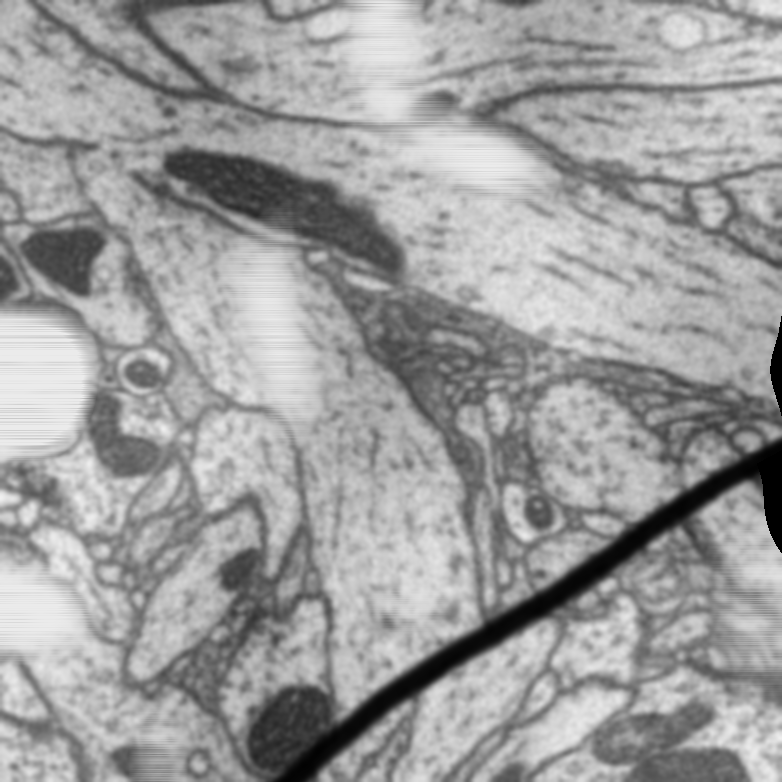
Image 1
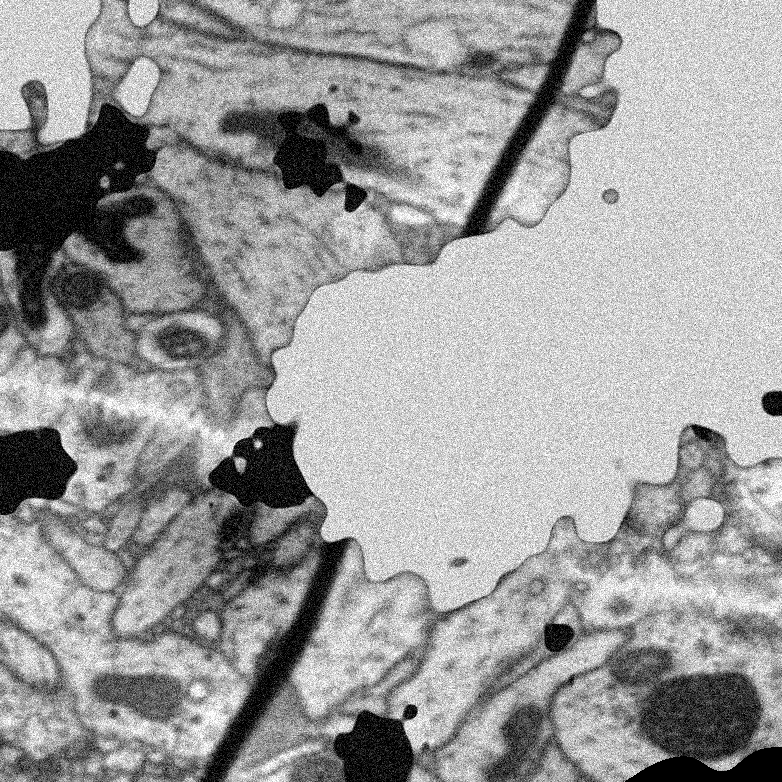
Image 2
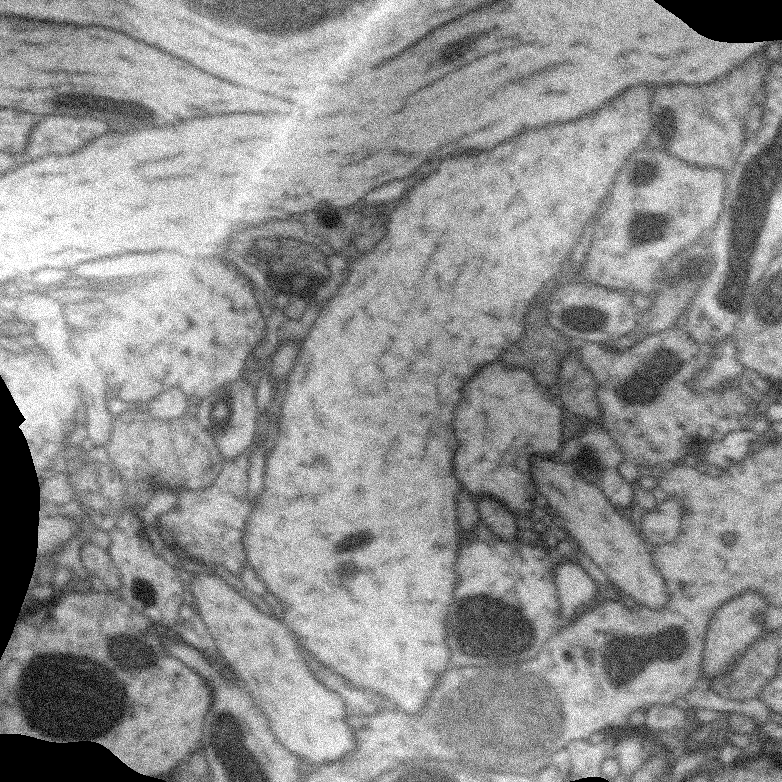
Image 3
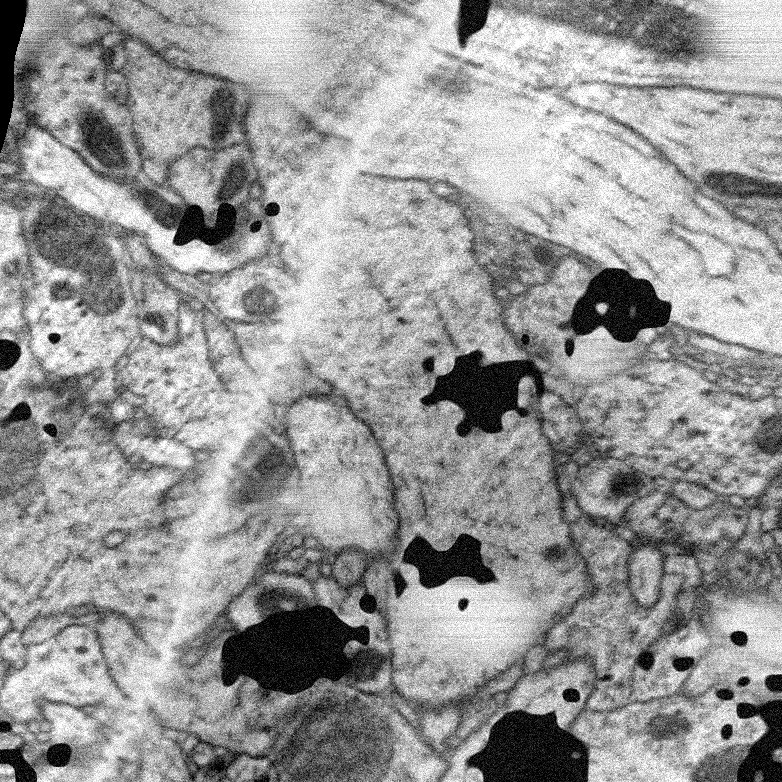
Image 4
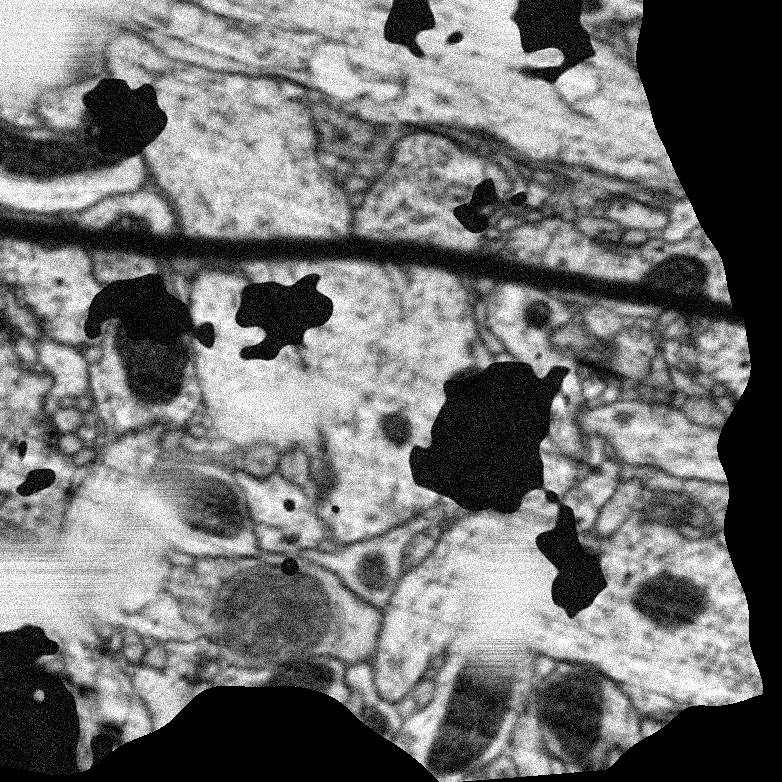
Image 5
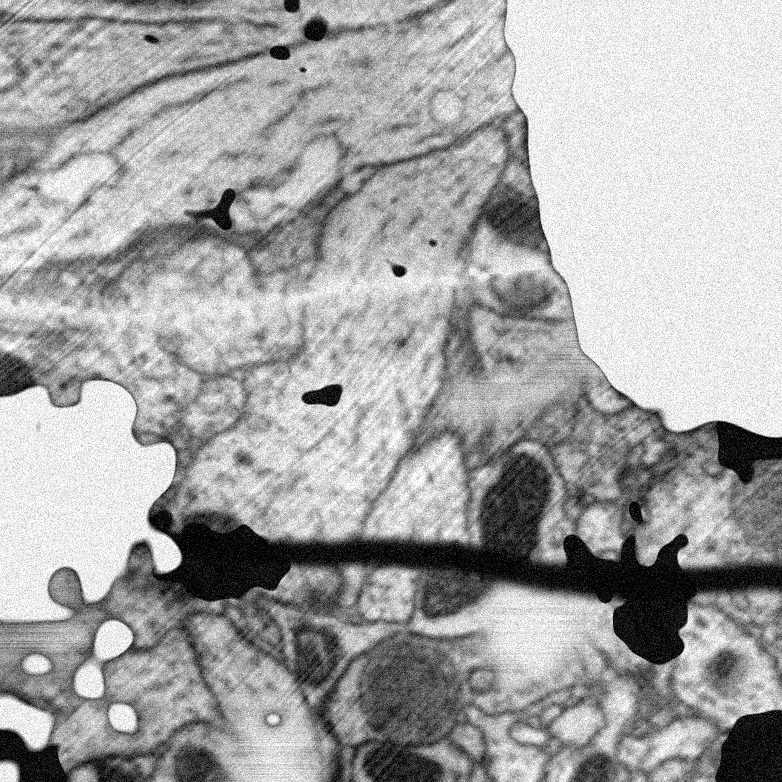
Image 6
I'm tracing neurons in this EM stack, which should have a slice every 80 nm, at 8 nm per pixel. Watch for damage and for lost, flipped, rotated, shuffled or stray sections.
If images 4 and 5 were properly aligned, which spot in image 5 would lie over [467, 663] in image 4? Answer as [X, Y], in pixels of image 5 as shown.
[384, 515]

